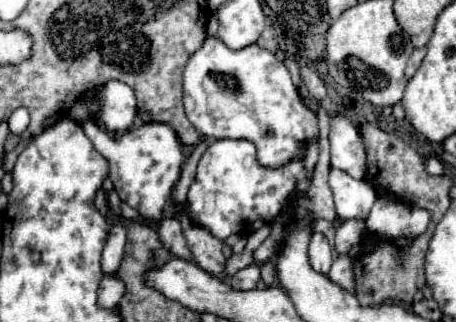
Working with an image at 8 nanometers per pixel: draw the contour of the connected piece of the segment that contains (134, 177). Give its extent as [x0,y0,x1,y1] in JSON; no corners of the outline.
[82,121,184,219]

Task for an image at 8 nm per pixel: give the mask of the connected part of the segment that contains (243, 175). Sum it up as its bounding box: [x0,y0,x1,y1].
[188,139,306,241]

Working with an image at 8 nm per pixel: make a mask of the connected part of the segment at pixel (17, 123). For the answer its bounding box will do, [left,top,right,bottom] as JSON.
[8,107,30,135]

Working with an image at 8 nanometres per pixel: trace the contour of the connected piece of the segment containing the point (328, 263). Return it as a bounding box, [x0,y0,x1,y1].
[310,233,332,273]

